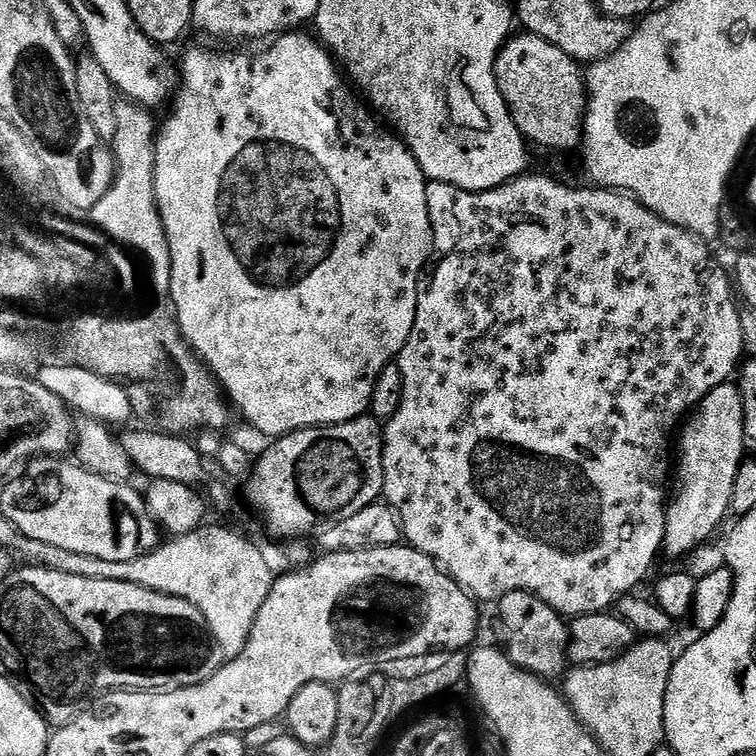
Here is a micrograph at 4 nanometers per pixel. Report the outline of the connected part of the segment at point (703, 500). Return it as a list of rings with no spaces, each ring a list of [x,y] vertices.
[[[729,382],[710,390],[679,429],[678,447],[674,452],[674,483],[666,504],[668,513],[662,547],[665,557],[690,555],[719,530],[724,519],[729,519],[734,478],[745,459],[742,394],[735,383]]]

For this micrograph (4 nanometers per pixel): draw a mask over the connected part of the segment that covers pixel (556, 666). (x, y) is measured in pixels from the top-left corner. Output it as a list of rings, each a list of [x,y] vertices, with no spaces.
[[[511,592],[498,601],[500,624],[504,627],[503,647],[509,660],[523,672],[529,672],[549,682],[565,675],[569,667],[568,630],[565,617],[555,612],[546,602],[542,602],[529,592]]]

